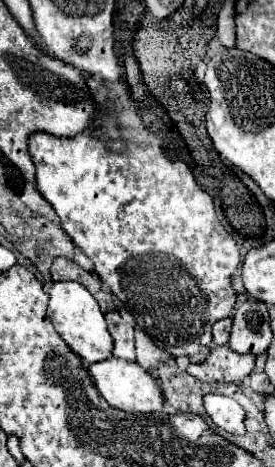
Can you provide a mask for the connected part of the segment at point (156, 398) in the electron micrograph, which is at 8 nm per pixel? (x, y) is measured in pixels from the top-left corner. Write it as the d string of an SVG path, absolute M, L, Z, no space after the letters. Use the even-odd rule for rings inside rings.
M112 357L112 359L90 365L88 371L90 371L98 391L112 407L126 411L126 413L146 413L146 415L162 411L162 405L164 405L162 389L158 387L156 379L136 361L122 361L122 359Z

